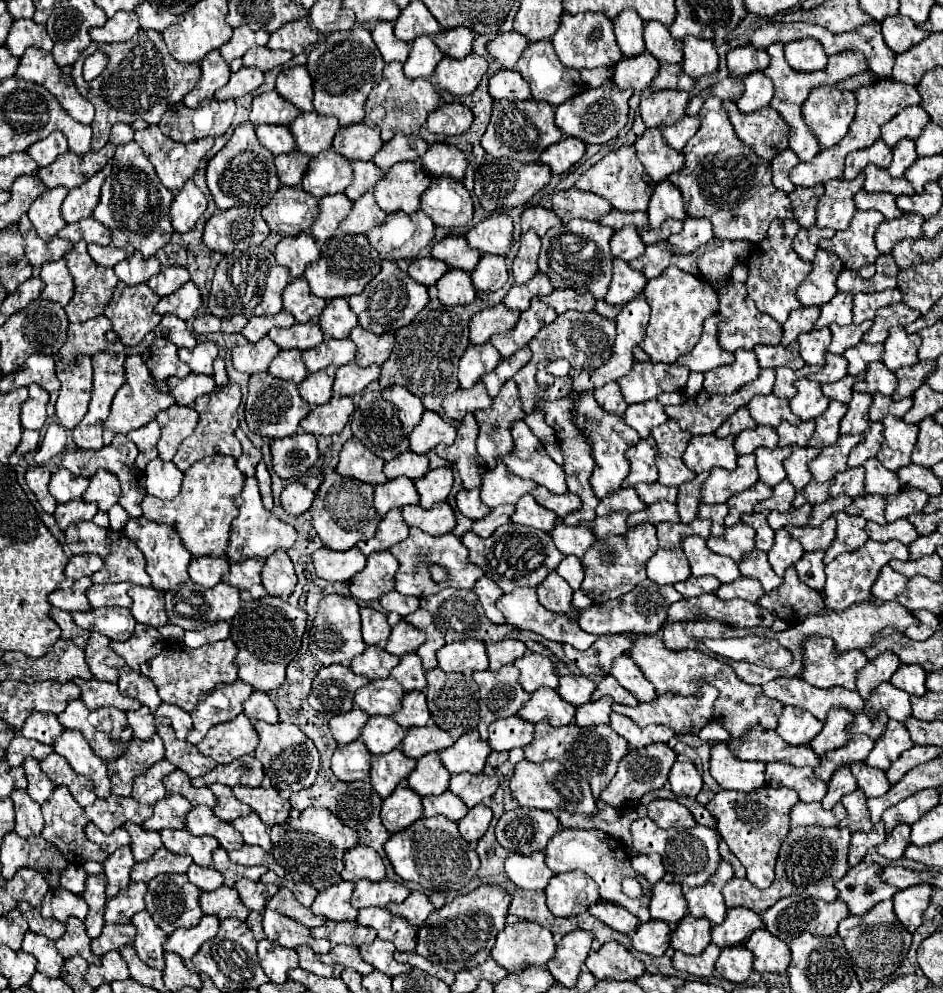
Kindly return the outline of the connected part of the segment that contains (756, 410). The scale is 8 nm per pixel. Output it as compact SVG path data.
M773 393L771 395L765 395L765 397L763 395L753 397L747 407L749 407L751 417L759 425L777 427L781 421L789 421L793 425L801 423L801 419L797 415L793 415L793 411L789 409L789 399L779 399Z

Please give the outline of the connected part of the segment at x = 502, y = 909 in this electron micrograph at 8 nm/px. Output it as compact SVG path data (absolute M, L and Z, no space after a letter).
M481 885L465 895L457 895L451 903L435 909L421 925L417 931L417 955L441 963L453 973L481 965L489 957L499 929L505 927L509 903L511 895L497 885Z

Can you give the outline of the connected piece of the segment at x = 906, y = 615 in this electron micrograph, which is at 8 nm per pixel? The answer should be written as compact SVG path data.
M873 597L867 599L865 603L857 603L853 607L847 607L845 611L829 611L825 607L825 611L821 611L821 615L811 615L807 617L803 623L789 627L783 633L773 633L775 639L779 639L779 643L783 647L787 647L793 655L793 663L785 669L769 669L769 667L751 667L749 663L729 663L733 667L733 671L739 675L741 681L751 683L751 685L763 685L775 677L797 677L803 669L801 665L801 653L803 653L803 641L805 635L825 635L835 639L835 647L839 647L839 653L845 653L849 649L865 649L873 643L873 635L877 631L881 631L883 627L895 627L899 631L905 631L909 625L917 625L919 621L913 617L911 611L905 611L905 607L901 607L897 601L885 601L883 605L875 605Z

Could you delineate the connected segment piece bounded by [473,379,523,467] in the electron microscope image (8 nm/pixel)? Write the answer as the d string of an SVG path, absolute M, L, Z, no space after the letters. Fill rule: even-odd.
M505 381L505 387L501 387L491 407L487 411L475 411L473 415L479 423L477 453L489 467L493 467L497 459L501 459L513 449L511 423L523 419L515 381Z

